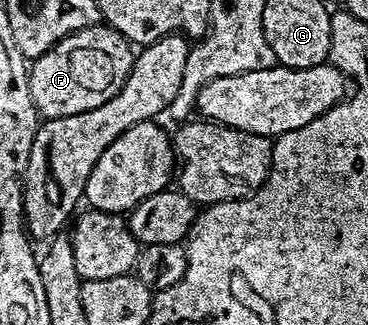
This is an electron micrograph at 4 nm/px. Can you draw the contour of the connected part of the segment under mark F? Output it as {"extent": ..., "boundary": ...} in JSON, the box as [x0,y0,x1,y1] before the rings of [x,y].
{"extent":[29,22,135,118],"boundary":[[[102,22],[66,36],[59,44],[55,44],[29,65],[32,102],[38,108],[39,117],[53,118],[84,114],[88,110],[96,110],[96,106],[104,106],[104,102],[108,102],[115,96],[128,78],[130,67],[134,65],[135,55],[135,49],[130,41],[125,40],[116,29]]]}

